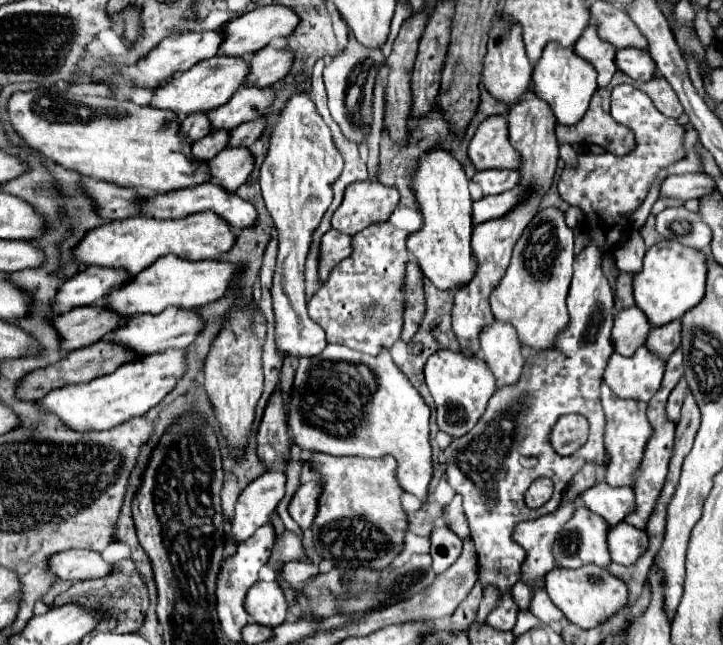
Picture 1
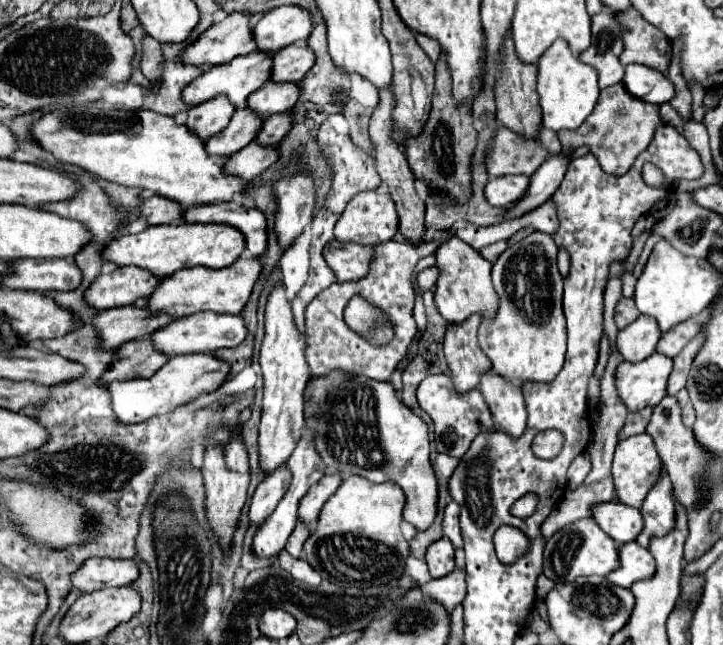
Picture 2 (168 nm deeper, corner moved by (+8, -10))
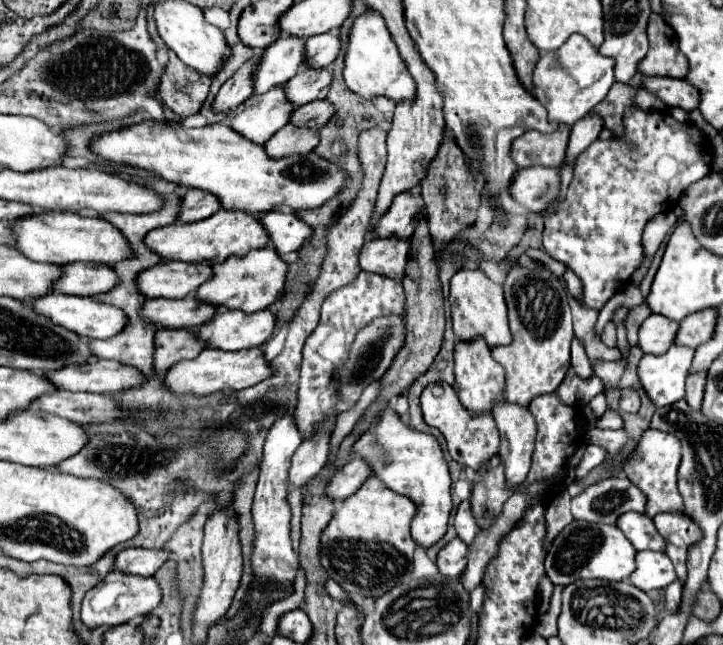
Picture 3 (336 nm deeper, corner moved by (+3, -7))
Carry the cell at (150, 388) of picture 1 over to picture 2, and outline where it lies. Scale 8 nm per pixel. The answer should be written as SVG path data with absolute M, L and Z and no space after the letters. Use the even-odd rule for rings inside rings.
M193 353L171 357L151 379L113 381L109 393L113 399L113 411L121 423L141 423L155 415L163 415L179 405L191 403L207 393L217 391L231 371L231 365L217 359L213 353Z

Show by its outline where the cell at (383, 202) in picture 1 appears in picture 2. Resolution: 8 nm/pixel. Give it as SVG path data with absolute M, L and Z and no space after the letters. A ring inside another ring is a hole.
M365 191L359 193L355 199L349 201L347 209L343 211L341 219L335 225L335 237L339 241L353 241L361 245L377 245L385 243L395 237L399 227L399 217L395 211L395 203L389 193L377 193L377 191Z

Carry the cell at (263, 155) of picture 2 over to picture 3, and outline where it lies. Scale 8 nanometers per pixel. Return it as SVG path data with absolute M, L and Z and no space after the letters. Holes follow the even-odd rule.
M286 124L280 132L276 132L264 144L264 150L270 158L280 160L280 158L288 158L294 154L306 154L314 148L314 144L318 144L316 132L310 132L306 128L294 128L290 124Z

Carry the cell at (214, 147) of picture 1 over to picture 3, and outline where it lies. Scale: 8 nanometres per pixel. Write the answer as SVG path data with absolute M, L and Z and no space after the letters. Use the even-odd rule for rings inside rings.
M272 88L266 94L252 94L244 104L250 106L228 112L230 128L254 144L264 144L286 126L294 108L280 88Z

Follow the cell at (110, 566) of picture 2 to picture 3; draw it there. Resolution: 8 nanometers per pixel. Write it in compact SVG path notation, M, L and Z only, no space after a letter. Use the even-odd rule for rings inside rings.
M126 548L116 554L114 568L126 574L152 576L170 554L166 550L146 550L146 548Z

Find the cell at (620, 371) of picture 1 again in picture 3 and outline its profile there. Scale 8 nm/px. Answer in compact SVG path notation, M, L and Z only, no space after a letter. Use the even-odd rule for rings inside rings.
M670 346L670 350L662 356L642 356L638 364L638 378L656 408L684 398L684 382L692 358L694 350L686 346Z

